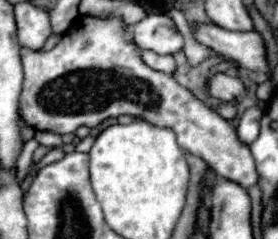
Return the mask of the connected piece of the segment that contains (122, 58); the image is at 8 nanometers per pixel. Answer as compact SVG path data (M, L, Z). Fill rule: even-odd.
M79 16L53 50L43 52L21 48L21 62L25 70L25 82L19 100L21 118L33 130L47 130L63 136L75 132L79 126L95 128L105 118L131 114L159 128L171 128L177 134L177 144L183 150L189 150L191 154L203 158L217 172L217 176L233 180L243 188L249 188L257 182L255 162L249 152L249 146L239 142L235 128L227 120L223 120L215 110L207 108L201 100L197 100L189 90L179 86L169 74L157 72L147 64L143 64L143 60L137 54L137 46L133 44L131 28L125 26L119 18Z

